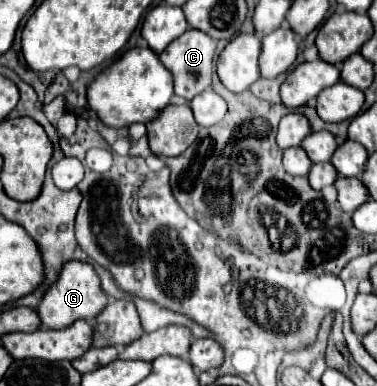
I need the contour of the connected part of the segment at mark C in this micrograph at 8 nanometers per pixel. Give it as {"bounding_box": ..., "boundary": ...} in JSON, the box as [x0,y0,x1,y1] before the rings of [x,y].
{"bounding_box":[160,29,216,101],"boundary":[[[188,29],[180,39],[174,39],[162,53],[160,61],[162,65],[172,73],[174,79],[174,93],[178,97],[184,97],[190,101],[198,93],[210,87],[212,83],[212,69],[214,69],[214,53],[216,53],[216,41],[198,29]]]}

